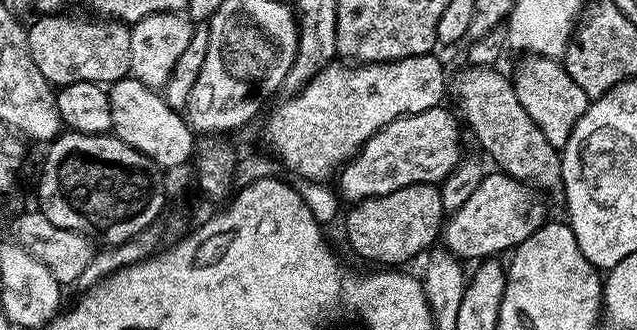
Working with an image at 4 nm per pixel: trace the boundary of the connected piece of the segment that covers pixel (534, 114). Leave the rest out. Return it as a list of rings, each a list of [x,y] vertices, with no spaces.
[[[527,54],[519,62],[519,67],[513,73],[517,100],[521,100],[521,108],[529,112],[529,120],[545,132],[545,140],[553,144],[553,148],[562,151],[563,145],[569,140],[569,132],[581,120],[583,113],[587,111],[589,99],[581,88],[577,88],[577,80],[569,76],[569,72],[563,66],[562,61],[554,58],[542,58],[540,54]]]

